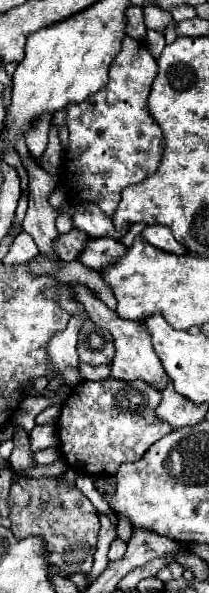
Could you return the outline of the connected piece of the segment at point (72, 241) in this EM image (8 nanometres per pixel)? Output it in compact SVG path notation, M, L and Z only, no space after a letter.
M72 229L66 235L58 235L58 239L54 241L54 247L62 261L74 261L78 259L78 251L82 251L82 243L86 243L86 239L90 239L86 233Z

